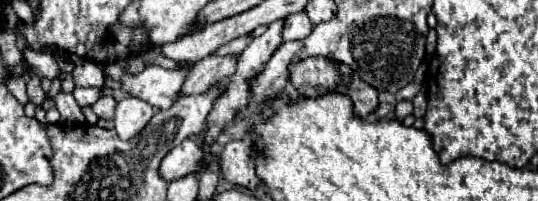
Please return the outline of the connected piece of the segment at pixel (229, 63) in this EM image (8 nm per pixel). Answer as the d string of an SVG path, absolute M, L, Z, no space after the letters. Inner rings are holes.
M210 55L204 61L196 63L184 81L184 87L180 89L178 97L184 95L200 95L204 91L208 91L212 85L228 79L232 73L236 71L236 57L228 55L228 57L218 57L218 55Z

